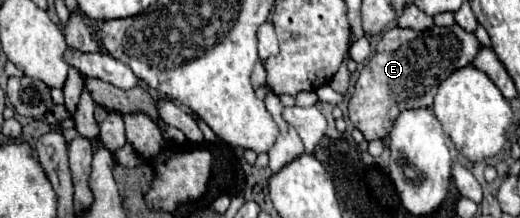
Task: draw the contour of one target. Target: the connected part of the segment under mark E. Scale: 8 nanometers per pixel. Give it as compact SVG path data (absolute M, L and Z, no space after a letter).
M458 24L450 28L434 26L424 32L416 32L410 28L392 28L384 32L382 40L378 42L376 54L362 68L354 84L354 92L348 102L350 122L364 134L368 142L386 142L390 126L394 126L394 118L398 118L402 110L432 106L438 86L454 70L472 64L478 50L480 42L476 40L476 36L468 34Z

